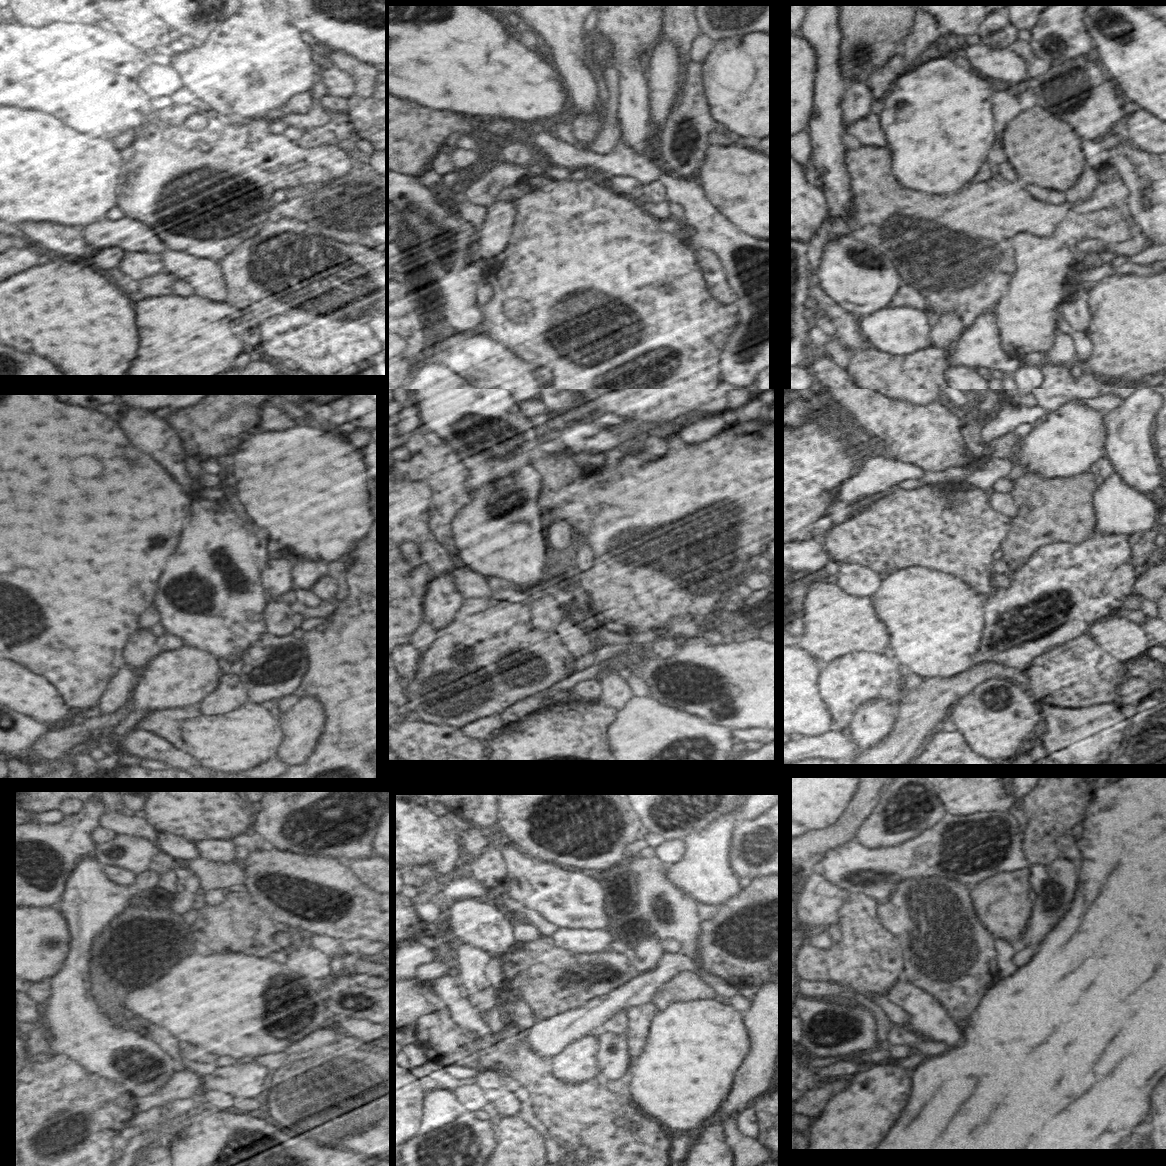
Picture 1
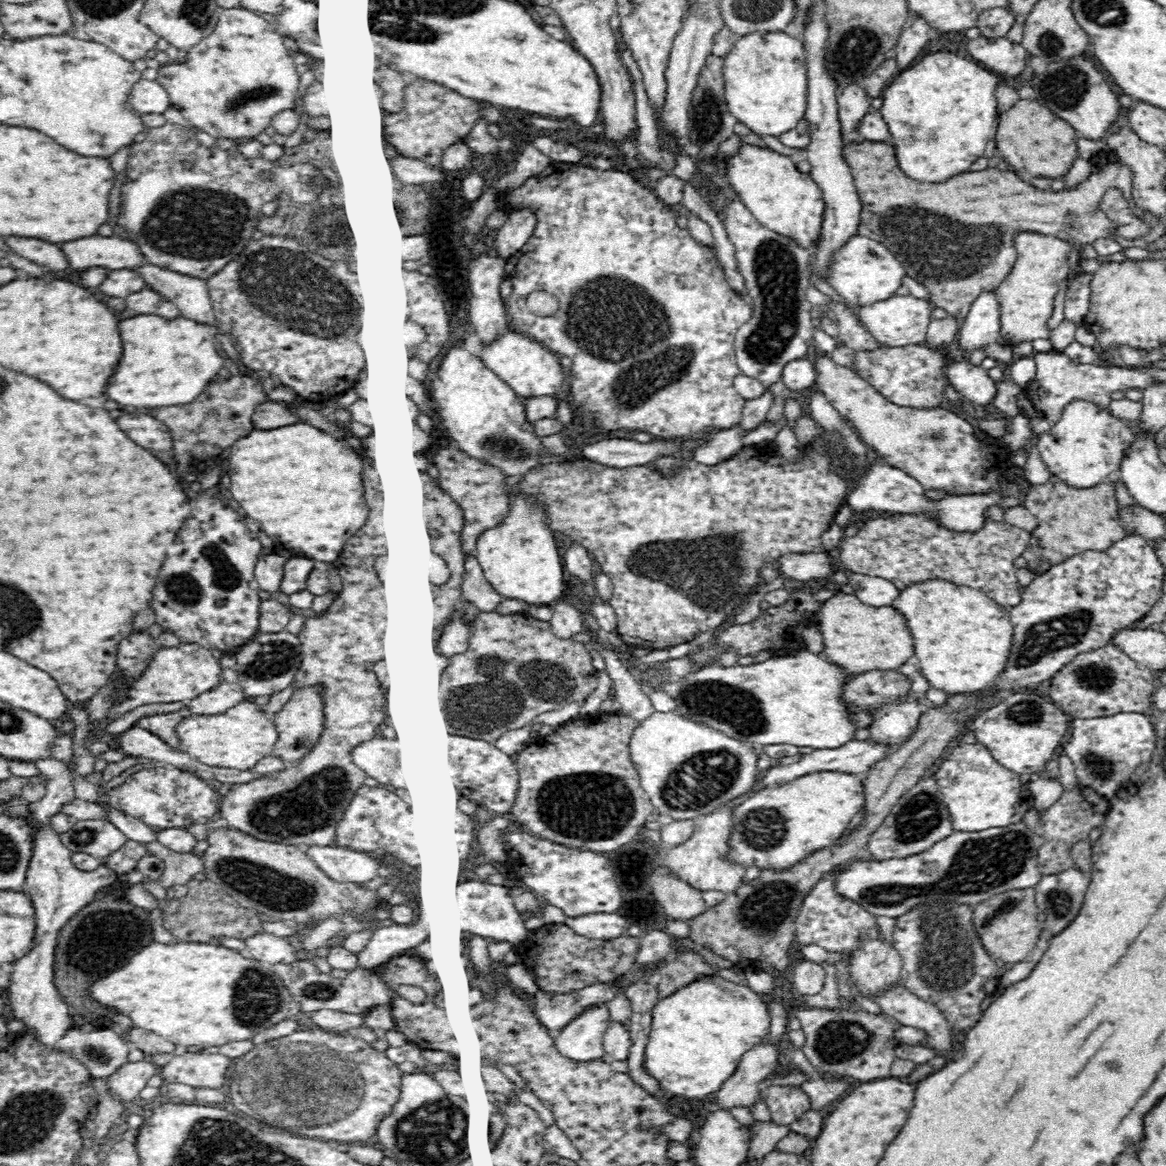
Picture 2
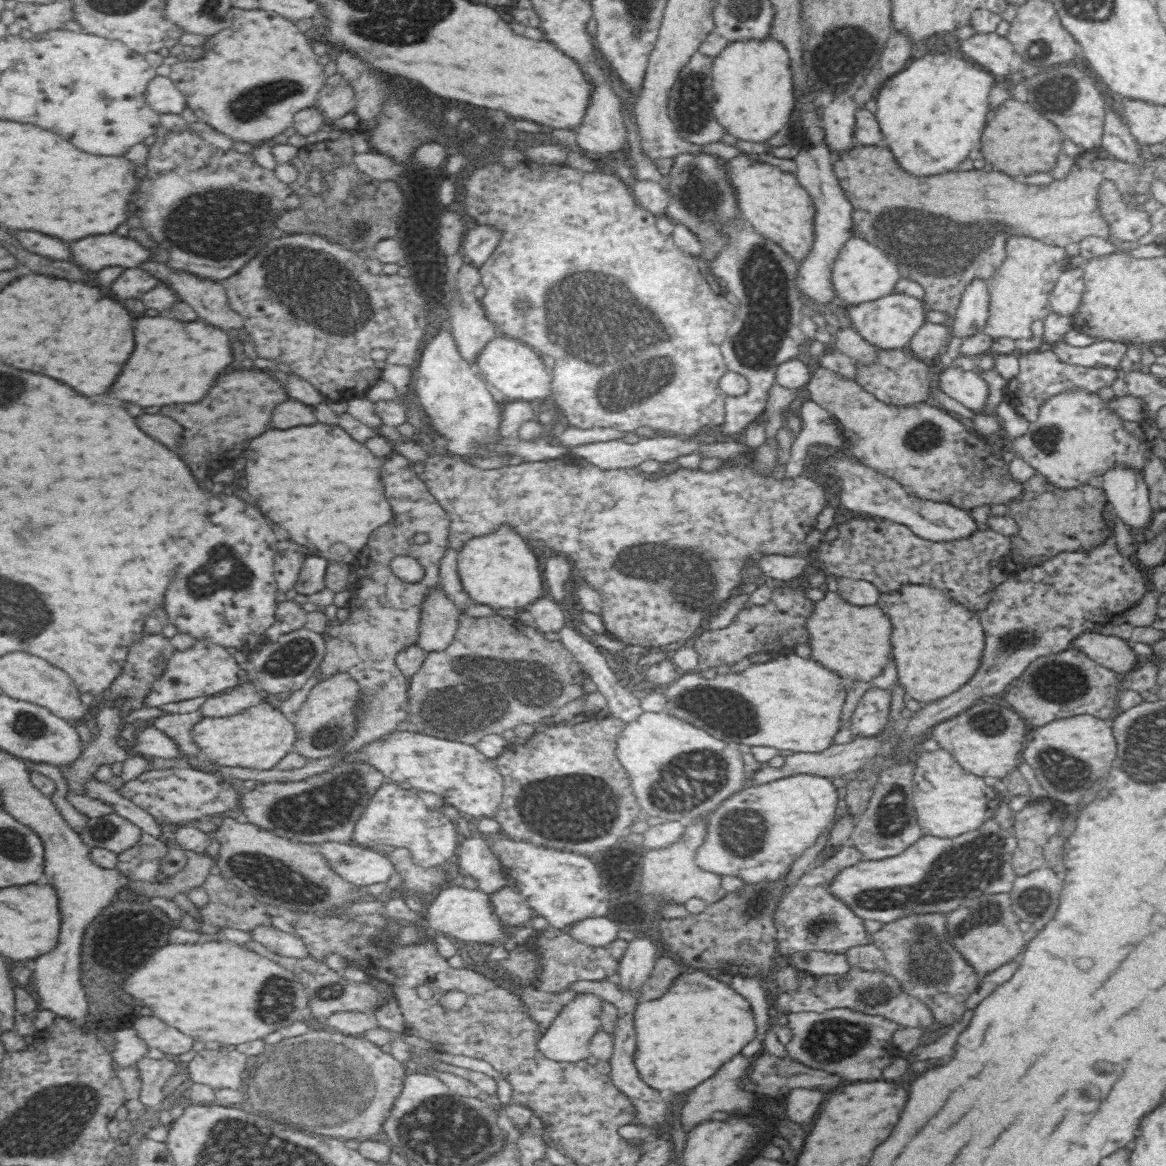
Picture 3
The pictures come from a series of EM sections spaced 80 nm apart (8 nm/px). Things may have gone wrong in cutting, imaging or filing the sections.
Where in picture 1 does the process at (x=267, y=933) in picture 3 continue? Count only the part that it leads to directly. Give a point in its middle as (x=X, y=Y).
(x=310, y=963)

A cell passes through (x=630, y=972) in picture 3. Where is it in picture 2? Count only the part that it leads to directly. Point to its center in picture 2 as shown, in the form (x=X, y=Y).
(x=656, y=945)

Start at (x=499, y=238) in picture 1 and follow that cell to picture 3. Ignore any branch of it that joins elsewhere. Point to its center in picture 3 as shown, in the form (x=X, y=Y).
(x=479, y=244)

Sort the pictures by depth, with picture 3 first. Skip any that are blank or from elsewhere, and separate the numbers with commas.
3, 2, 1

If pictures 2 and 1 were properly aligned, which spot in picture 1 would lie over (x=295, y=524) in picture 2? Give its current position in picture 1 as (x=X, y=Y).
(x=300, y=528)

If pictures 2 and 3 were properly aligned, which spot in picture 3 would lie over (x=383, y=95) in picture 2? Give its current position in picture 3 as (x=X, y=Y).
(x=359, y=98)

